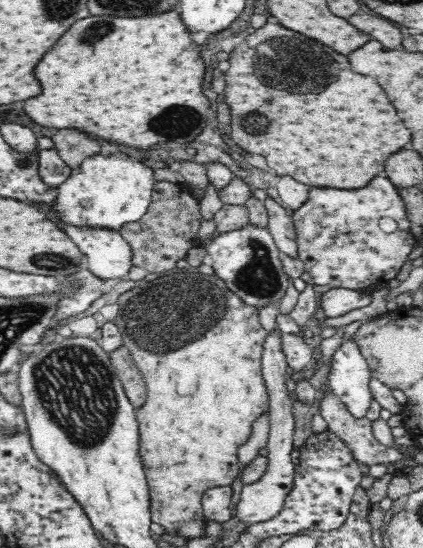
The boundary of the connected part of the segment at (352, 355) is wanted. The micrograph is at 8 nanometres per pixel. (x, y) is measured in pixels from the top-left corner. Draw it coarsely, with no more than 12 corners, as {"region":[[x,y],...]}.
{"region":[[351,339],[333,354],[327,381],[348,411],[366,418],[370,368]]}

